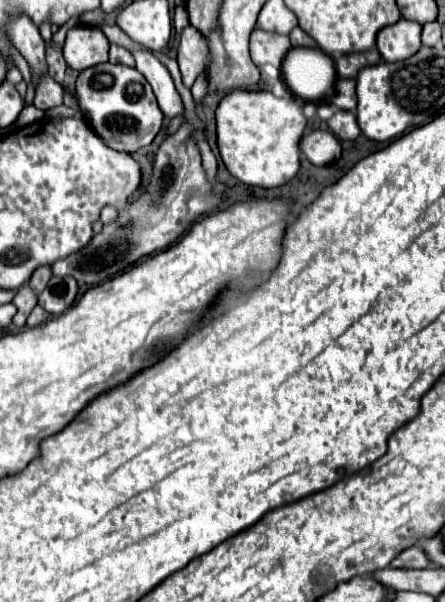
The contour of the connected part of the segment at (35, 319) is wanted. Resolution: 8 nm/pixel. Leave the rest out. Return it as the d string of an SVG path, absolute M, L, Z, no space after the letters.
M36 305L34 309L32 309L32 313L28 315L28 321L26 321L26 325L28 327L36 327L36 325L40 325L40 323L44 323L46 319L48 319L50 315L40 307L40 305Z

